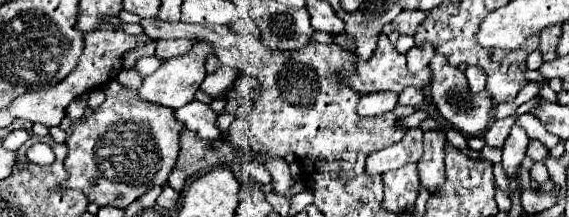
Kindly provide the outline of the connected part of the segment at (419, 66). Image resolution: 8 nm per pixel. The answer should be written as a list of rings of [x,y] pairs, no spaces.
[[[426,43],[426,45],[422,45],[422,47],[412,47],[412,49],[408,51],[408,55],[406,55],[406,59],[408,59],[408,69],[410,69],[412,73],[422,71],[422,69],[430,63],[432,55],[436,55],[436,49],[434,49],[430,43]]]

